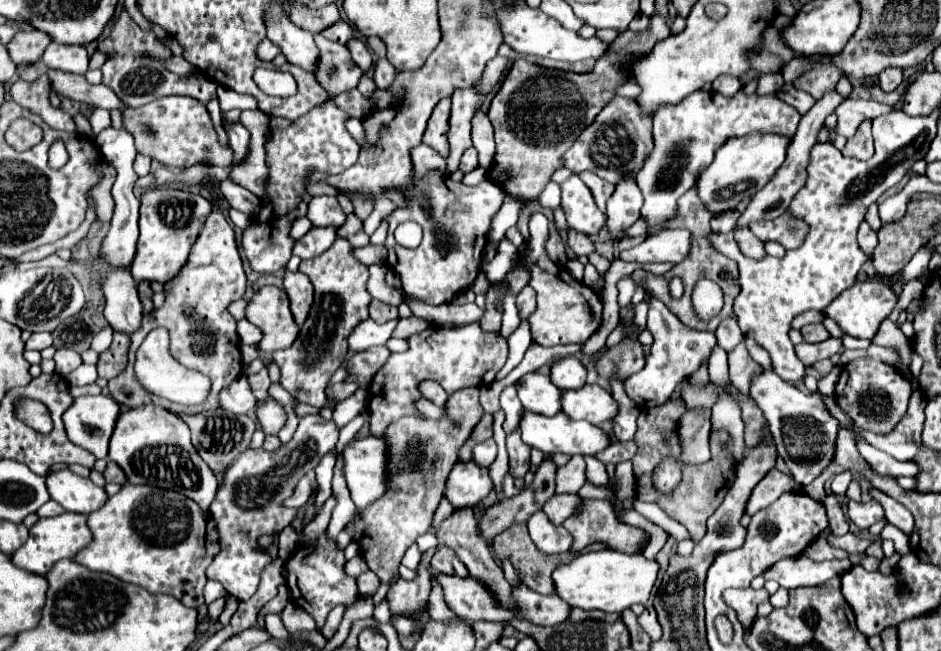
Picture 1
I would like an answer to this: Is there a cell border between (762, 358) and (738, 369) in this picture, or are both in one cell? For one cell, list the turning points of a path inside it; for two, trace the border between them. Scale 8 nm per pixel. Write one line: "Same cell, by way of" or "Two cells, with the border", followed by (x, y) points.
Two cells, with the border (746, 338), (746, 346), (749, 355), (751, 355), (751, 357), (757, 363), (759, 363), (759, 365), (761, 365), (762, 368)

